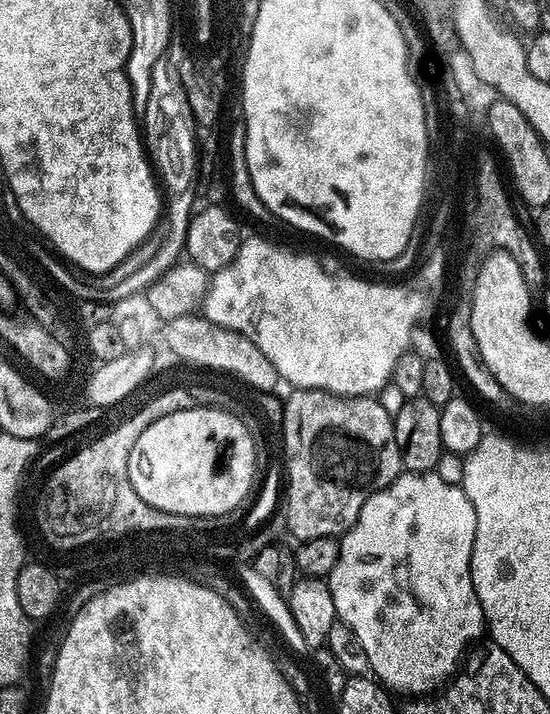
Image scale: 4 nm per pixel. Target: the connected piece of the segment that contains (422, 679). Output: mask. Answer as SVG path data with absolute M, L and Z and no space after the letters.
M435 471L404 472L396 477L393 484L388 484L382 490L370 494L370 498L366 498L354 526L339 537L338 562L334 562L334 570L326 577L330 586L330 594L334 594L334 610L339 623L350 626L350 630L354 630L354 638L358 638L358 642L362 642L362 650L366 650L371 675L385 689L391 690L393 693L405 692L403 695L408 698L420 698L433 690L439 689L457 671L469 645L479 641L485 635L484 611L478 602L478 594L472 585L472 551L474 550L475 529L474 506L470 502L470 498L466 498L461 485L442 482L442 478L436 475Z

